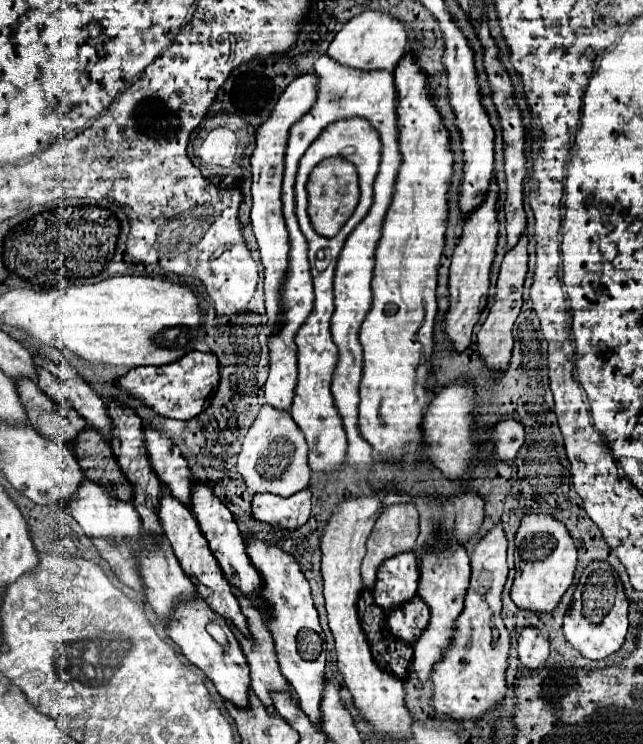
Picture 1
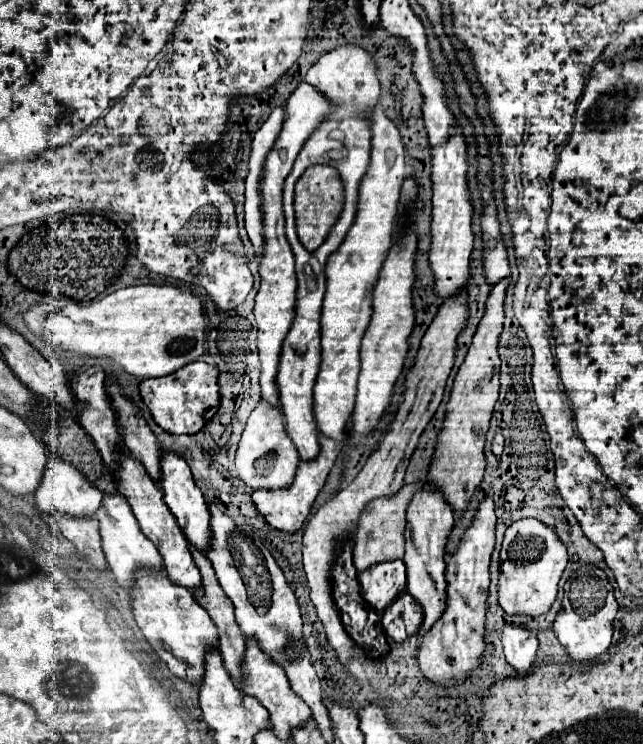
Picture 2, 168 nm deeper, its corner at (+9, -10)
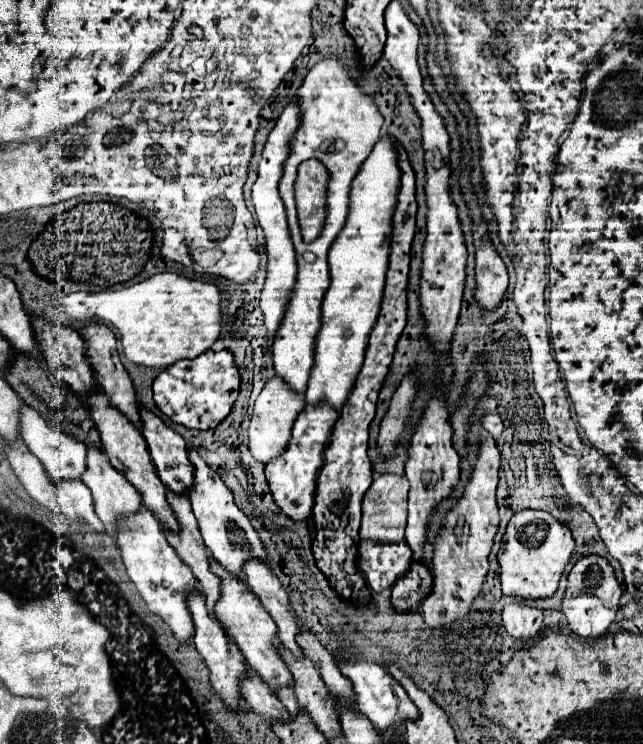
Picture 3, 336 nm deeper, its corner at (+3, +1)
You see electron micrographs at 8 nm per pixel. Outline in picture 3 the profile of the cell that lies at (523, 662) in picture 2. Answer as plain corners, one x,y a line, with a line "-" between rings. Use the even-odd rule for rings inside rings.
525,602
507,604
503,608
503,626
515,640
531,640
543,626
543,612

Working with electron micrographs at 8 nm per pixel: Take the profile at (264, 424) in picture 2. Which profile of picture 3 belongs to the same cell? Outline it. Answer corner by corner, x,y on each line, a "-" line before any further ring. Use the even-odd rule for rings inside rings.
273,376
265,384
265,388
261,390
255,402
251,424
249,424
249,450
257,460
269,462
285,452
287,442
291,438
293,422
299,416
299,412
303,410
303,406
305,406
305,400
301,396
295,396
295,392
291,392
291,388
287,388
287,384
279,380
279,376

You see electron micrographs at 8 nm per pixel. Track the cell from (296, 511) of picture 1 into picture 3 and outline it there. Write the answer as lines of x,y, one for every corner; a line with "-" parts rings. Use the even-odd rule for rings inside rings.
319,402
319,406
307,404
293,424
291,444
287,446
287,452
283,452
283,456
279,456
275,460
269,460
265,466
267,482
271,486
277,506
295,522
307,520
311,516
317,474
319,474
319,468
323,466
325,444
333,430
333,424
337,422
337,416
339,416
339,412
333,410
327,402

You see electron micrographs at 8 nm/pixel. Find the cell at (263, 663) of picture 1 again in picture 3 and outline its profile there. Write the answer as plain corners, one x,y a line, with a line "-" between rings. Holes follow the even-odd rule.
167,490
167,502
179,522
179,530
171,532
165,526
163,532
167,534
167,542
175,548
175,552
179,554
179,558
191,568
191,572
195,574
197,582
201,584
201,592
207,600
207,610
213,614
213,606
219,600
219,578
211,572
209,564
207,564
207,546
201,540
201,532
197,528
197,520
193,516
191,510
191,502
185,494
175,494
171,490

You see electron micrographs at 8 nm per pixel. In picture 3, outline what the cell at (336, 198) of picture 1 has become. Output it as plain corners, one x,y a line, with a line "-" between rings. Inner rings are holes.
317,158
301,162
295,180
295,204
303,242
313,242
323,230
327,182
327,168

